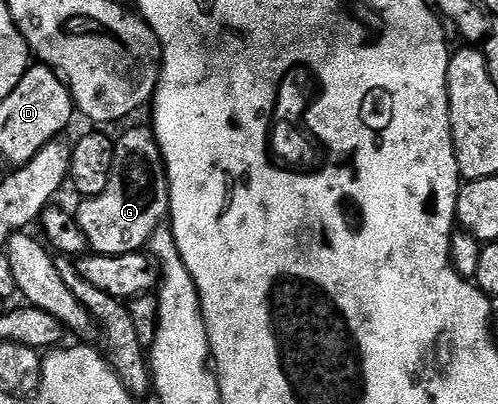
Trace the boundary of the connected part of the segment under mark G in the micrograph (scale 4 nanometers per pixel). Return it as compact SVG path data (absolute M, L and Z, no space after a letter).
M148 125L145 126L133 126L121 139L118 137L114 141L115 160L111 164L111 180L107 180L107 188L103 188L99 196L84 199L80 203L82 206L75 210L77 223L79 228L83 228L83 236L87 236L90 251L144 251L149 237L166 221L169 213L169 173L165 171L165 160L161 156L156 133Z

